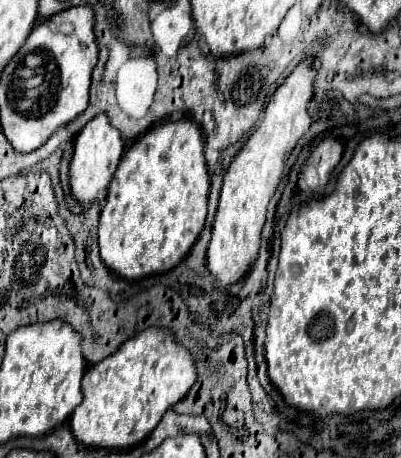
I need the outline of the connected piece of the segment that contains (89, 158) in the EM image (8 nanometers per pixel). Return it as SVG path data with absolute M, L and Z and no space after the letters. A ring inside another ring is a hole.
M96 115L86 127L78 133L74 143L74 155L70 161L70 191L72 197L82 203L84 207L90 207L96 199L106 195L106 189L110 185L110 179L120 163L120 157L124 153L124 141L120 133L110 125L106 115Z

